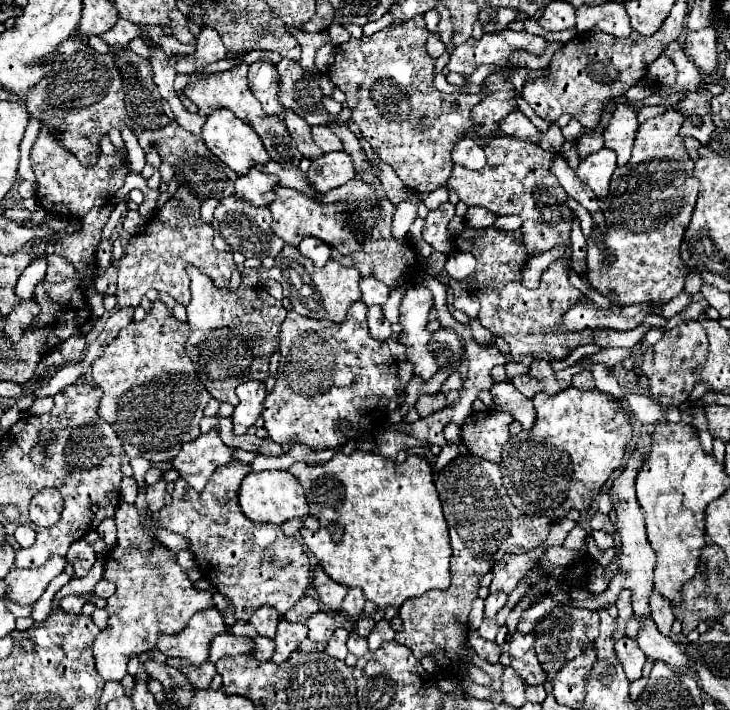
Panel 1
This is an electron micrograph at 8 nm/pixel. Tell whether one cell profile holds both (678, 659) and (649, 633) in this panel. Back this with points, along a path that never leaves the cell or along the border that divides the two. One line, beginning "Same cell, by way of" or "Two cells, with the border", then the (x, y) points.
Same cell, by way of (664, 645)

